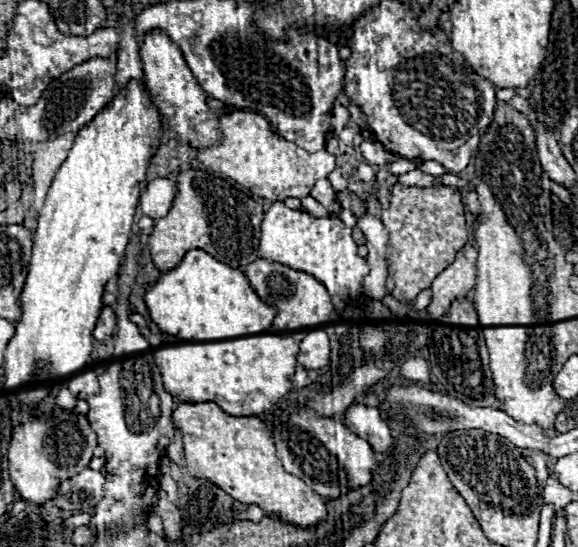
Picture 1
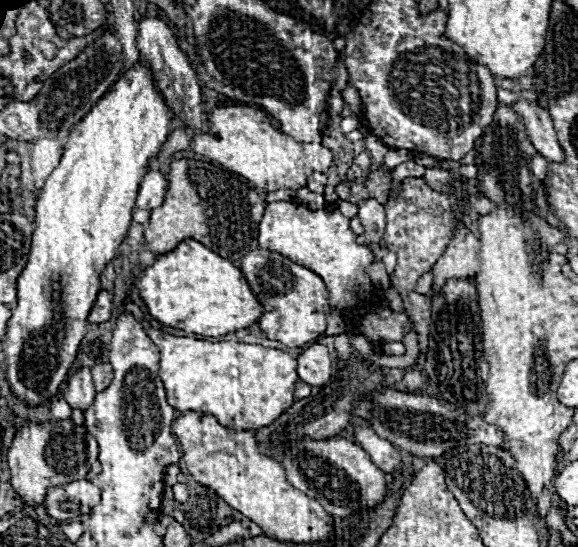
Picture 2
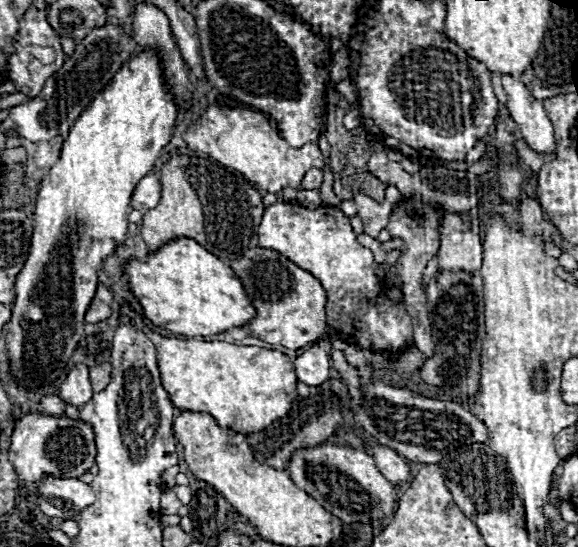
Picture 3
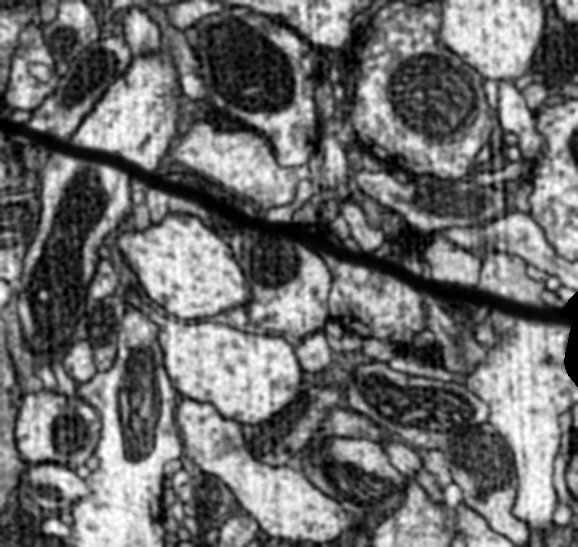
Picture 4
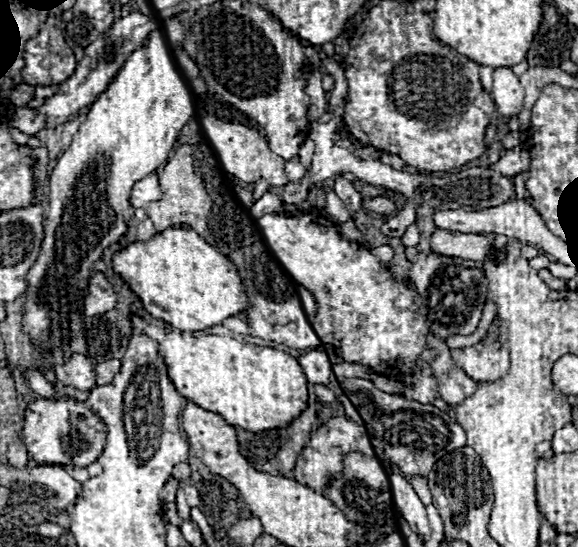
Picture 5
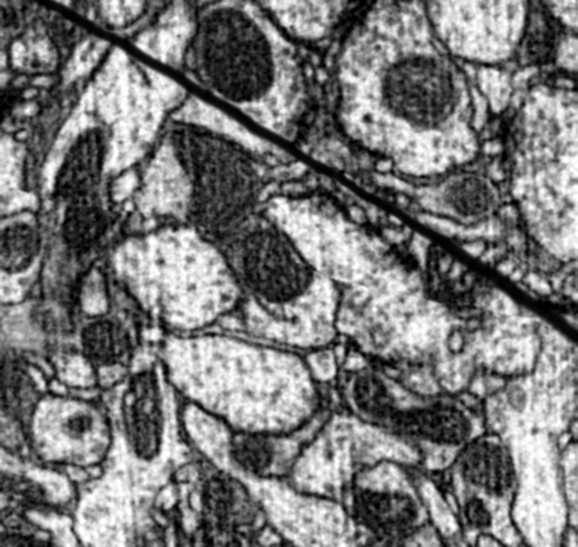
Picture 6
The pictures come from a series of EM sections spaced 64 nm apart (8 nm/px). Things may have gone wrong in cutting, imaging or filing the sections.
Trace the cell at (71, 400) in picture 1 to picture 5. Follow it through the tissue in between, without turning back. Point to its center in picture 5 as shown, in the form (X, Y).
(41, 386)

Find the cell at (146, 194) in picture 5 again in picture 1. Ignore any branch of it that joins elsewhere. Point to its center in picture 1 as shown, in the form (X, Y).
(156, 203)

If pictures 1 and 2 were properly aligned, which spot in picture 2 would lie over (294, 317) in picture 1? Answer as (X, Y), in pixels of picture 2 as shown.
(292, 305)

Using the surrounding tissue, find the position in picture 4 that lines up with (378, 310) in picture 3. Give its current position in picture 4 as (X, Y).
(384, 290)

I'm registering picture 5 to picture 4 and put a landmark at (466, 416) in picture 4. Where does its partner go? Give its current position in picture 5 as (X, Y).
(450, 440)

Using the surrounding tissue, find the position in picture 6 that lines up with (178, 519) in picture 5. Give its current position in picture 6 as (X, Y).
(182, 521)

